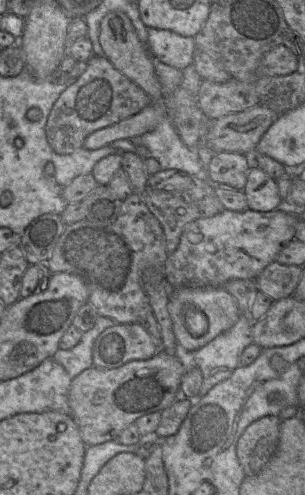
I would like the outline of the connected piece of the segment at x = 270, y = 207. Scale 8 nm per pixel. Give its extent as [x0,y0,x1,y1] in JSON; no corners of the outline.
[243,167,283,212]

